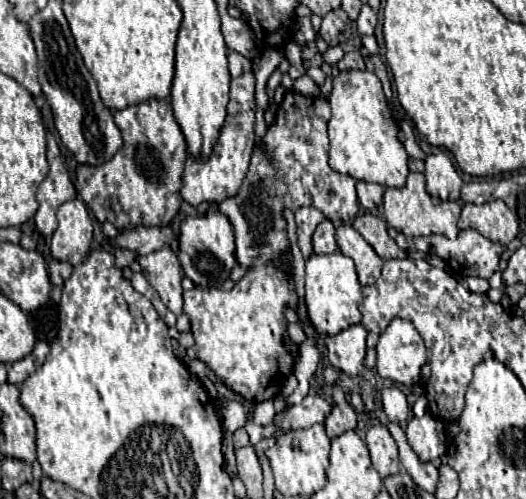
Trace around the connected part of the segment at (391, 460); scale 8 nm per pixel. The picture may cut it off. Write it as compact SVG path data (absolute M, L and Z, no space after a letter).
M383 424L371 426L367 430L365 444L371 452L371 462L373 462L375 470L381 474L381 478L399 472L401 464L399 464L399 456L397 456L397 444Z

